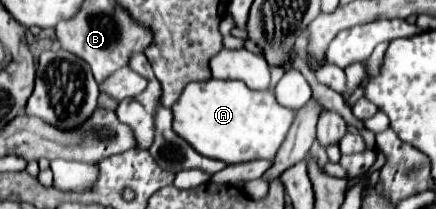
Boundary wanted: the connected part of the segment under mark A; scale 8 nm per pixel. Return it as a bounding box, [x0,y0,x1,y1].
[171,79,295,163]

